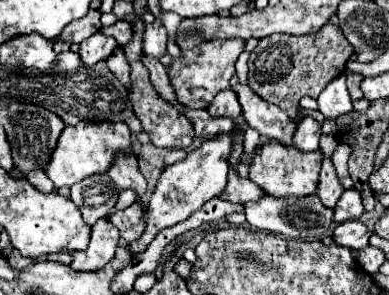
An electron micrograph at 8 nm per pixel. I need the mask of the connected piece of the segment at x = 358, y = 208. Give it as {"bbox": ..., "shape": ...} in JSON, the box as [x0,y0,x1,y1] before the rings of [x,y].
{"bbox":[333,189,365,223],"shape":[[[347,189],[347,191],[339,197],[339,201],[337,201],[333,221],[335,221],[335,223],[343,223],[343,221],[349,221],[349,219],[357,219],[363,211],[365,211],[365,209],[363,209],[359,191],[357,191],[357,189]]]}

